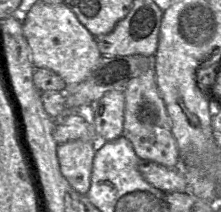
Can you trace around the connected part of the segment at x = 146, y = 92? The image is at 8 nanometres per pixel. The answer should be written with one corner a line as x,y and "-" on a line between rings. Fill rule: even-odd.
148,69
140,76
130,80
124,90
124,96
125,109
122,136
130,141
139,159
174,168
179,163
179,150
172,134
170,117
159,93
155,70

